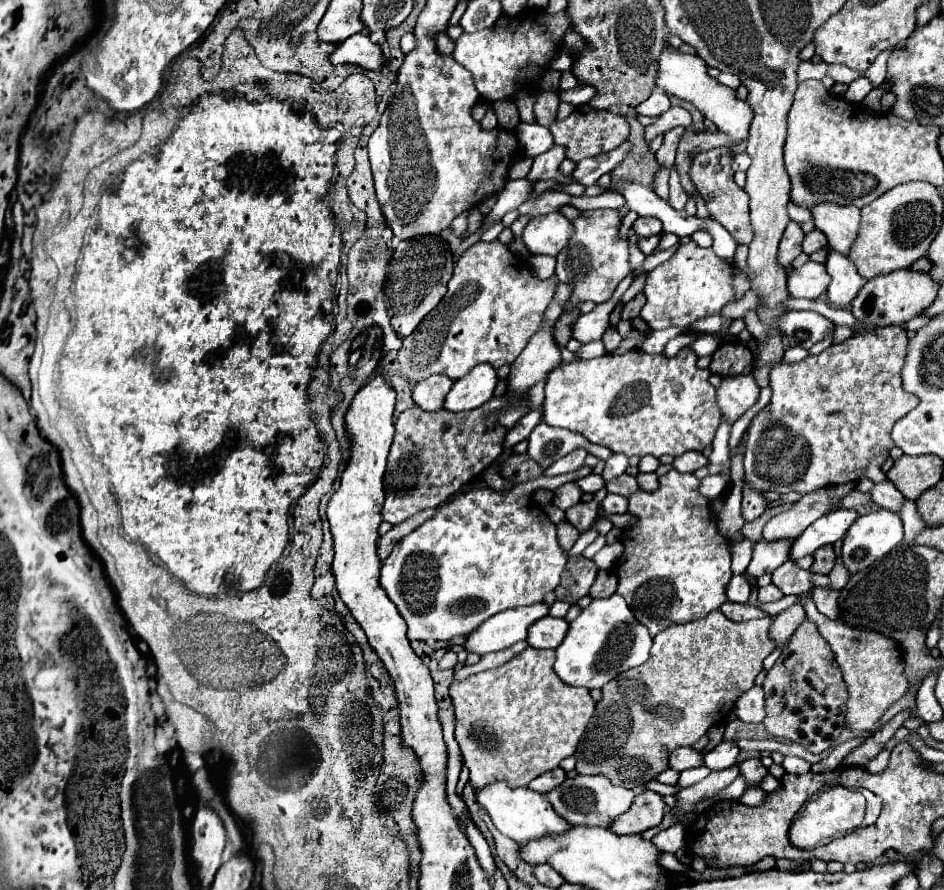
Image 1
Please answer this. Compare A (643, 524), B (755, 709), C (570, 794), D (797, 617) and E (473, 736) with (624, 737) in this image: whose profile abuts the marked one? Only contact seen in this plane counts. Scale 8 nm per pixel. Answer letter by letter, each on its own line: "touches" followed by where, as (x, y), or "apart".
A: touches (686, 622)
B: touches (741, 695)
C: touches (610, 780)
D: touches (770, 634)
E: touches (585, 729)

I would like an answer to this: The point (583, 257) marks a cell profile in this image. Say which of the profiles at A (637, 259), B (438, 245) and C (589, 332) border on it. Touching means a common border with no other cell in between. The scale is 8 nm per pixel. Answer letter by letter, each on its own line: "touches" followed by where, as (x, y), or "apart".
A: touches (629, 255)
B: apart
C: touches (614, 290)

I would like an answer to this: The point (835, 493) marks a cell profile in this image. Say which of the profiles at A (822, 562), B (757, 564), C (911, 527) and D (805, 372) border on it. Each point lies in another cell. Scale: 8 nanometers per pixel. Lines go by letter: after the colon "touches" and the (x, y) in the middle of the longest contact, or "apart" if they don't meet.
A: apart
B: touches (778, 539)
C: apart
D: touches (829, 485)

